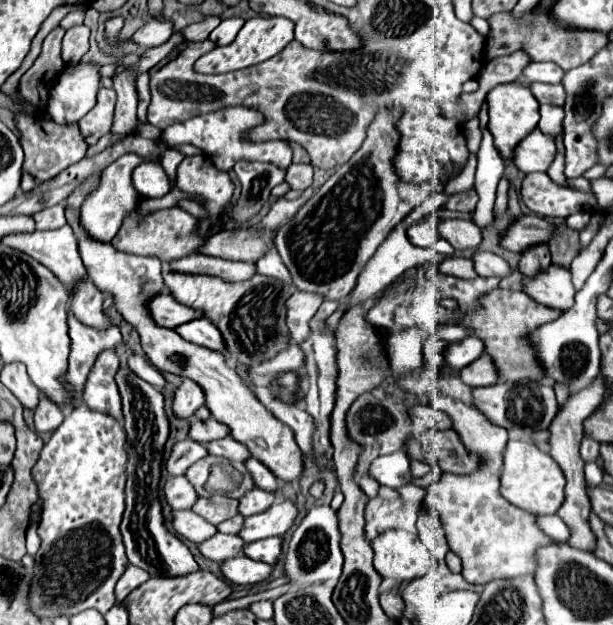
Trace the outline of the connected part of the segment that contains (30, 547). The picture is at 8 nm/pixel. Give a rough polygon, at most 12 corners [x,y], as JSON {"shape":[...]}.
{"shape":[[37,522],[27,530],[27,554],[33,556],[41,544]]}

